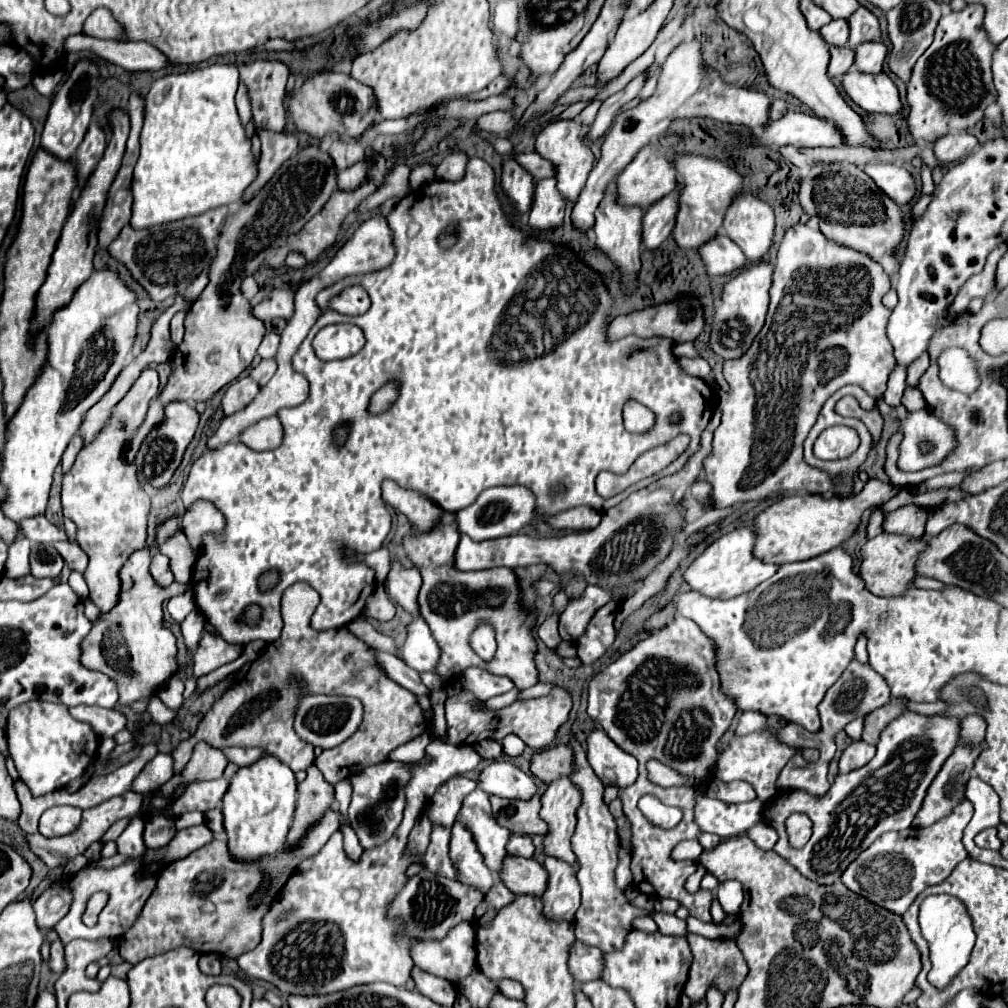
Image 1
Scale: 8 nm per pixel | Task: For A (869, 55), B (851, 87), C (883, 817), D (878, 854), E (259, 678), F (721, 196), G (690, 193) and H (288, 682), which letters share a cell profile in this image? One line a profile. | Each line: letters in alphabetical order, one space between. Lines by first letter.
A
B
C
D
E H
F G

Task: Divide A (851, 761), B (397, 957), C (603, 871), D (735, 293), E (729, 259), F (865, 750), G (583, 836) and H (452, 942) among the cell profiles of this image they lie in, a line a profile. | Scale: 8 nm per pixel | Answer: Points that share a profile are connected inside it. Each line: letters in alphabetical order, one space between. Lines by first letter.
A F
B
C G
D
E
H

